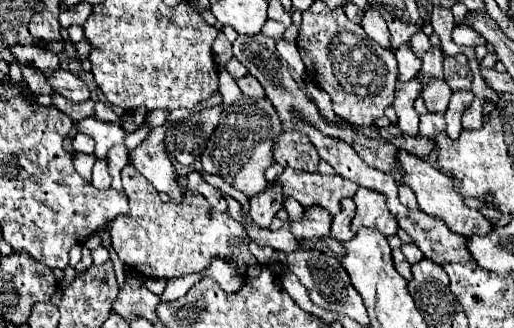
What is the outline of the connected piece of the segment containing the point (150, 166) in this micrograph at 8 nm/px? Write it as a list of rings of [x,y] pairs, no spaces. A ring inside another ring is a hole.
[[[217,93],[192,109],[181,108],[171,111],[165,124],[154,127],[150,131],[150,135],[134,151],[128,153],[128,163],[132,167],[136,167],[136,171],[140,171],[160,193],[164,191],[170,199],[182,201],[184,189],[176,185],[176,173],[174,173],[174,167],[172,167],[168,153],[164,149],[166,129],[171,122],[188,119],[195,112],[221,103],[222,96]]]

